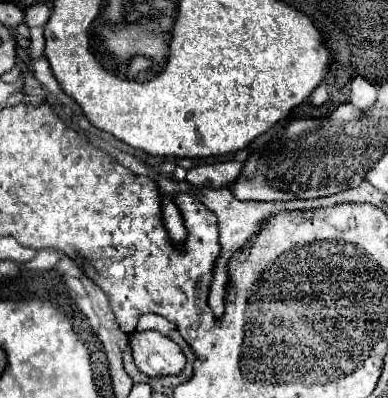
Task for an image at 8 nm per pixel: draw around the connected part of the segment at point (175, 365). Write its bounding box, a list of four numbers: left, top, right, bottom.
[128,331,186,377]

